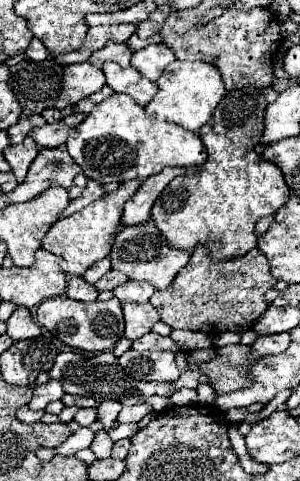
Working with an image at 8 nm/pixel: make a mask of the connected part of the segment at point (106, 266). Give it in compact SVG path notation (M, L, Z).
M102 258L102 260L98 260L96 264L92 264L82 278L86 278L86 282L90 282L90 284L96 284L110 268L112 268L112 266L110 266L110 258Z

